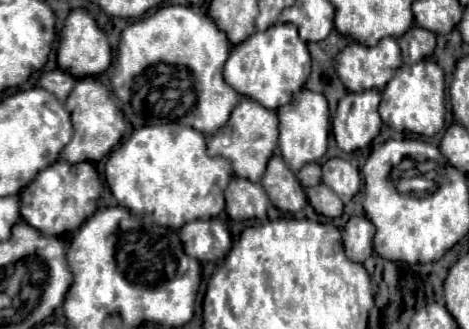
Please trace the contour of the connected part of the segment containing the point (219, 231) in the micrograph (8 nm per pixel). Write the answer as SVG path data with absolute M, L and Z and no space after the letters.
M219 218L193 220L179 230L185 254L199 262L220 263L232 247L230 231Z

